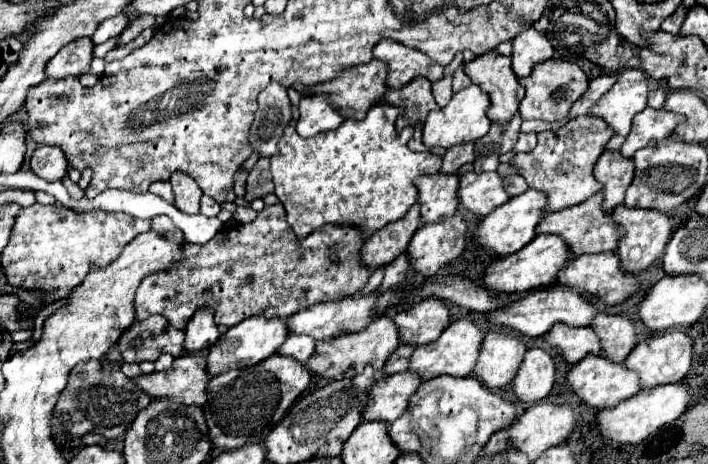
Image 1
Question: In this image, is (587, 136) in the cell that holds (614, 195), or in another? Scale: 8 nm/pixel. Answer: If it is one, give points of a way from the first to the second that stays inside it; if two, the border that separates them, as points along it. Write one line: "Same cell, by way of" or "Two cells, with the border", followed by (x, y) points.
Two cells, with the border (602, 192), (603, 184), (600, 184), (600, 181), (595, 179), (593, 173), (599, 157), (605, 150)

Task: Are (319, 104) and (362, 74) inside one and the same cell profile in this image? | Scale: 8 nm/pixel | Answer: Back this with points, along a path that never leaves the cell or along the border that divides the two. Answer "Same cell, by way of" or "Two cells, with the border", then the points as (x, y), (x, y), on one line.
Two cells, with the border (303, 95), (327, 94), (331, 103), (339, 108), (339, 113), (345, 118)

